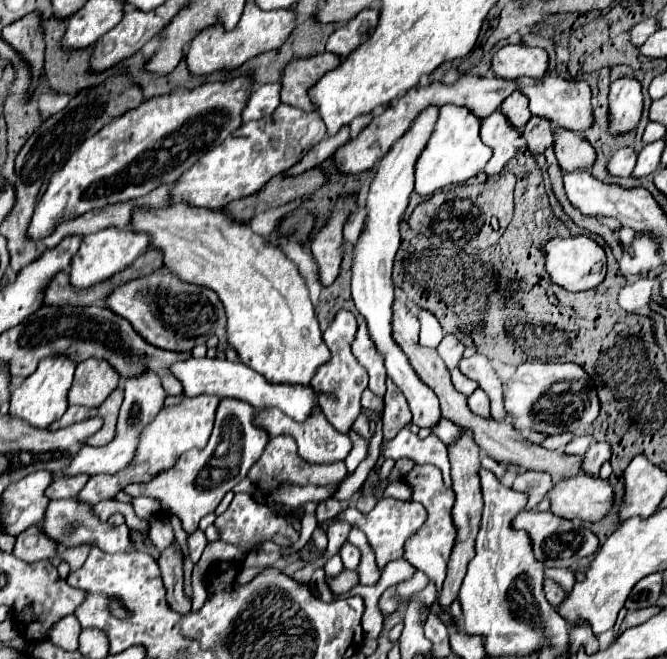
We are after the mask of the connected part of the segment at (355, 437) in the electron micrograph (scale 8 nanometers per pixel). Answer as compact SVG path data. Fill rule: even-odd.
M352 429L348 431L348 437L352 439L354 443L354 449L350 451L348 457L345 459L345 464L349 473L353 473L357 466L368 455L368 441L364 437L360 437L358 433L354 433Z

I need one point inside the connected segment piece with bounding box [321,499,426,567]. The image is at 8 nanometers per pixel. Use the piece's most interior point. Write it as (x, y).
(390, 523)

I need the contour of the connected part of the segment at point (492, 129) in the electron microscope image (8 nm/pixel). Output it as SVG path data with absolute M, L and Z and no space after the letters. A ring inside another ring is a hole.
M494 111L490 117L482 119L480 139L494 151L492 159L486 163L486 175L498 175L504 165L516 155L514 139L518 139L518 131L506 121L500 111Z

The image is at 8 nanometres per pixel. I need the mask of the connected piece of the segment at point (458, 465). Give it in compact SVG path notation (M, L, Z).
M462 429L462 437L458 443L454 443L452 447L448 447L448 455L450 455L450 463L452 463L452 489L456 493L456 503L452 507L452 523L456 527L456 541L454 541L454 549L450 553L450 561L448 561L448 569L446 569L446 581L442 585L440 597L438 597L438 605L444 613L450 611L450 605L456 601L458 597L458 589L462 585L462 577L466 575L466 567L470 563L470 559L474 557L474 539L478 535L480 529L480 517L482 517L482 493L480 493L480 479L478 479L478 467L480 467L480 449L472 439L472 433Z

